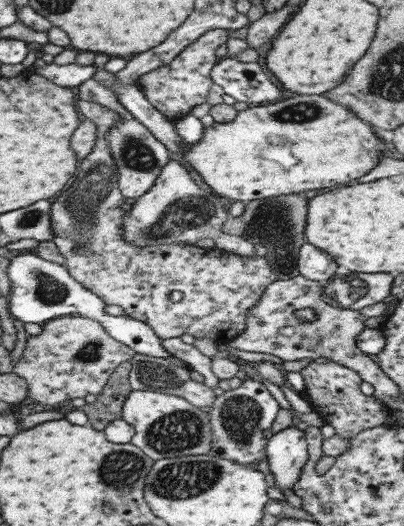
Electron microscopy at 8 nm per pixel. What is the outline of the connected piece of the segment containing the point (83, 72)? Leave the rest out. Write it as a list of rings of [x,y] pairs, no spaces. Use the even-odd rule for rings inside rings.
[[[52,62],[41,68],[31,65],[28,67],[27,71],[50,78],[50,80],[56,82],[56,84],[61,87],[78,88],[85,81],[94,77],[96,66],[79,65],[75,62],[67,65],[57,65]]]

